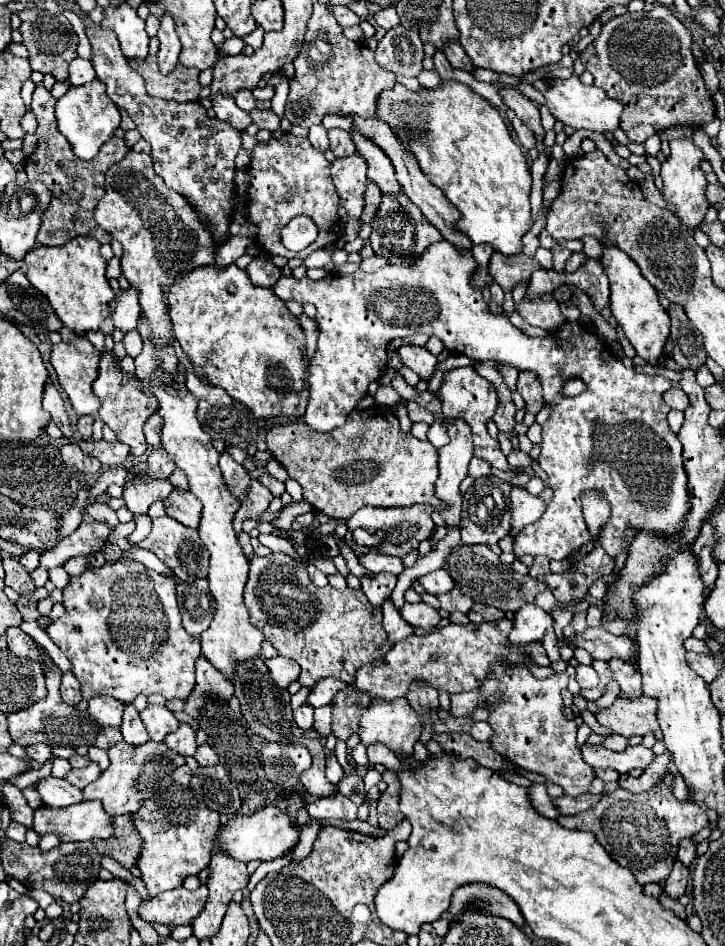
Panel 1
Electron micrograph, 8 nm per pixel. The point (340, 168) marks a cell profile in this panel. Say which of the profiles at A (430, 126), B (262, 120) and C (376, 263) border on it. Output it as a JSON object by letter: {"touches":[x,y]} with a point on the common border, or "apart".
{"A":"apart","B":"apart","C":"apart"}

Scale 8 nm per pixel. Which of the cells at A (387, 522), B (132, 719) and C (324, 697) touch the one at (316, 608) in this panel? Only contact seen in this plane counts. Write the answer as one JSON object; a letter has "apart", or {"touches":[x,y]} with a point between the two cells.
{"A":"apart","B":"apart","C":{"touches":[329,677]}}

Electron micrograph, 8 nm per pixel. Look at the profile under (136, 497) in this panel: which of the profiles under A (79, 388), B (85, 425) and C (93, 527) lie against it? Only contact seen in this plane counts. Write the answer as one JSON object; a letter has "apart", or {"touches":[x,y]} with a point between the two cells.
{"A":"apart","B":"apart","C":"apart"}

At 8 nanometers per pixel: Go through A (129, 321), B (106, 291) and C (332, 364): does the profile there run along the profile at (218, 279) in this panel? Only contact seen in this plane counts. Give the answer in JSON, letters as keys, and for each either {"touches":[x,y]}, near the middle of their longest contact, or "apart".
{"A":"apart","B":"apart","C":{"touches":[308,389]}}

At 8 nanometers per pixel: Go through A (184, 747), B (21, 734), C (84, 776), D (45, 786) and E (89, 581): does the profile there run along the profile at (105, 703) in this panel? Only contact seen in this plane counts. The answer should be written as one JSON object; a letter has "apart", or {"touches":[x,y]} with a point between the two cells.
{"A":"apart","B":{"touches":[94,718]},"C":"apart","D":"apart","E":{"touches":[109,696]}}

